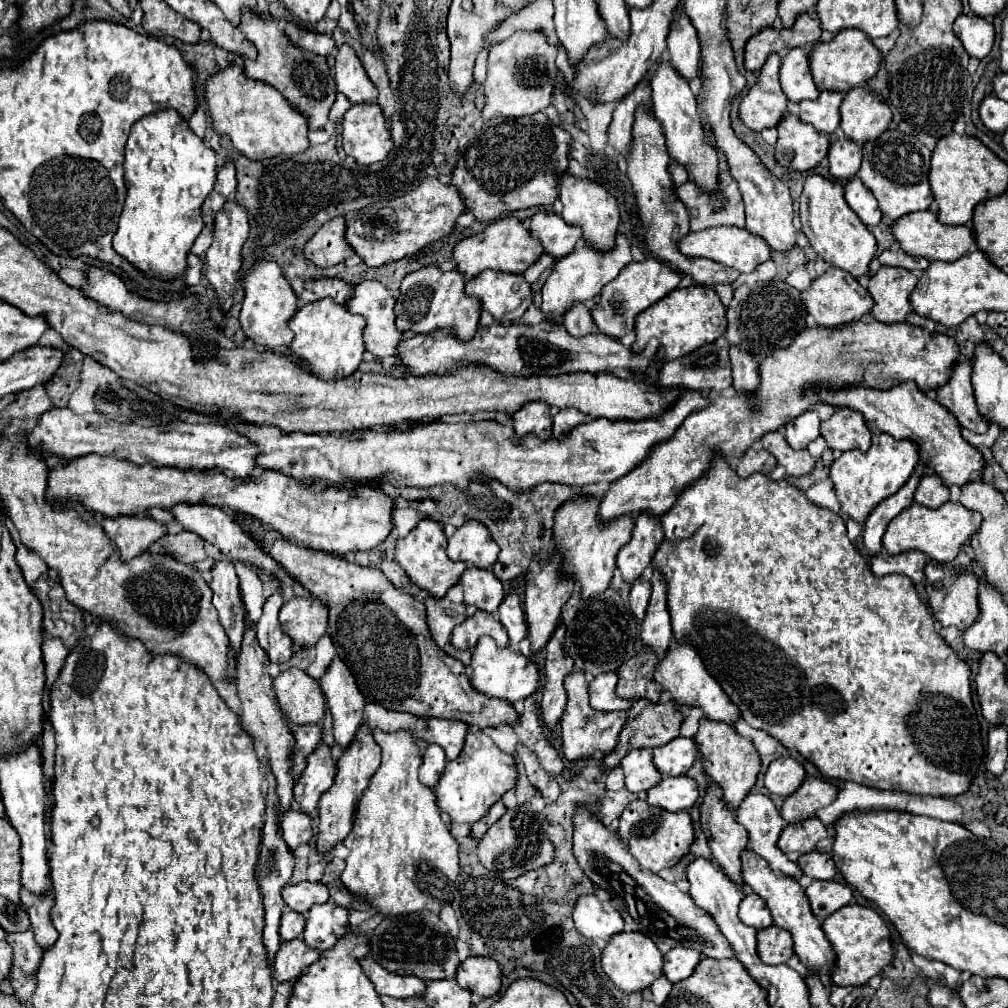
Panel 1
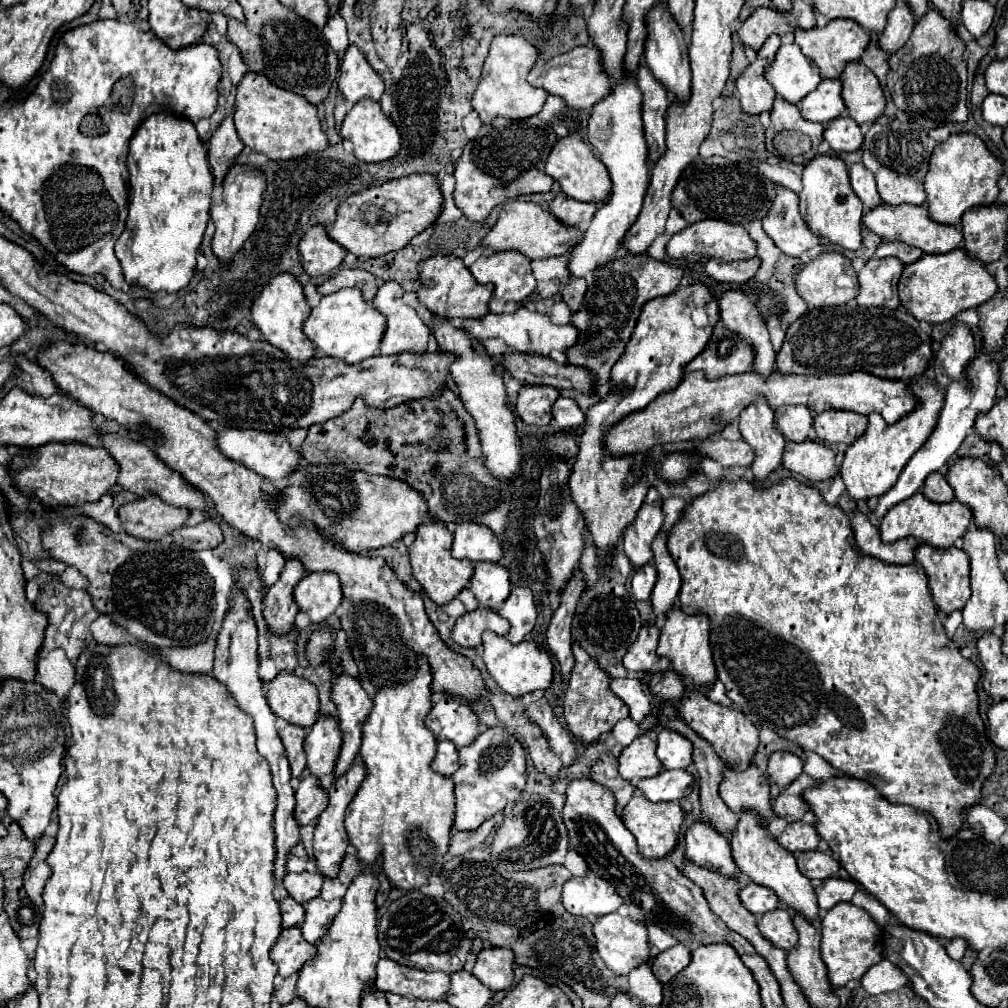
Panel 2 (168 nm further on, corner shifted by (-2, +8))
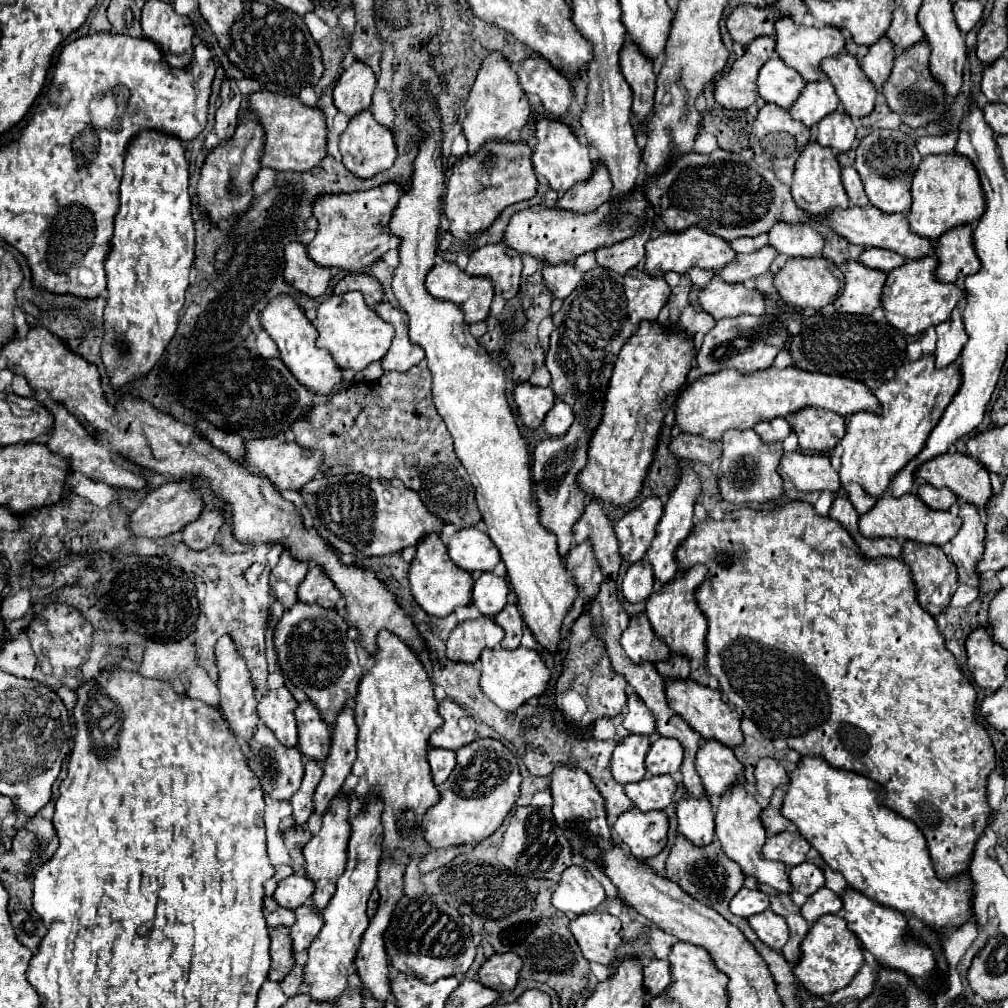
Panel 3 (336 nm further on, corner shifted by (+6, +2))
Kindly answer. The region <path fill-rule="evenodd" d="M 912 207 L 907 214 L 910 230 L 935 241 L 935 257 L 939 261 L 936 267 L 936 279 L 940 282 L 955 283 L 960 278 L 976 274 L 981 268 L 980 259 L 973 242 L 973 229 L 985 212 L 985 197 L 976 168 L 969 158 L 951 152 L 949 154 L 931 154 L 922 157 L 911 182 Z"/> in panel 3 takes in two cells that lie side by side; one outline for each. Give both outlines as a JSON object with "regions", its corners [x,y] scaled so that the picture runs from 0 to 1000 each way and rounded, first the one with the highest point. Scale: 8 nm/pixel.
{"regions":[[[[943,151],[941,153],[924,153],[915,156],[911,168],[907,173],[904,181],[904,194],[906,196],[905,205],[900,212],[903,228],[929,239],[935,232],[940,230],[941,227],[952,224],[953,222],[969,223],[973,213],[977,210],[977,195],[968,167],[964,164],[961,157]]],[[[953,222],[941,227],[928,239],[928,255],[932,259],[929,277],[933,280],[947,281],[972,268],[965,227],[965,223]]]]}

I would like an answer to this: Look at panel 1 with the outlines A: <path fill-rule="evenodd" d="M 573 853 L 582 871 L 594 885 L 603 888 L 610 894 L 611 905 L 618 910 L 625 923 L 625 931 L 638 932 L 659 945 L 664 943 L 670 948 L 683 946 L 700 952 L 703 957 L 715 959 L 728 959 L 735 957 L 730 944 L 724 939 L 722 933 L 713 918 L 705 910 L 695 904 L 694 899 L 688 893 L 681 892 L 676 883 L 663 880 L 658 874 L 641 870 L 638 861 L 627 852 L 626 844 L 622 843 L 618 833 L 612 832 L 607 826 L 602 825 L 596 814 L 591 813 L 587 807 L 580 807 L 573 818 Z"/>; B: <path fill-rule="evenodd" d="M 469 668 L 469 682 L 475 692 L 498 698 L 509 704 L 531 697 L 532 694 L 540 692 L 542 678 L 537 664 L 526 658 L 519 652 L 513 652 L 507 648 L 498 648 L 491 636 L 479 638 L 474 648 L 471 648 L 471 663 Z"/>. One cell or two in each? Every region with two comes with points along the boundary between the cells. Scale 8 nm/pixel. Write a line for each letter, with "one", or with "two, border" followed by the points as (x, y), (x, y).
A: one
B: one

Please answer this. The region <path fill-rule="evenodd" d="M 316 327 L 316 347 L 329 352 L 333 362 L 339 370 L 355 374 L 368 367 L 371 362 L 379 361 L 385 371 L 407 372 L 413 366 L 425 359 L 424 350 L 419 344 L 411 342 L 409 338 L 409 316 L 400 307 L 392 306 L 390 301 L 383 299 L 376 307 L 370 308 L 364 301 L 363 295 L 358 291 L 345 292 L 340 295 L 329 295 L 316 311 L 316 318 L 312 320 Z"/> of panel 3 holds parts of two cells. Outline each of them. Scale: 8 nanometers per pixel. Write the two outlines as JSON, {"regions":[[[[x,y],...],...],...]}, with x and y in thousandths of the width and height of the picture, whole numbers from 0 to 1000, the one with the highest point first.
{"regions":[[[[355,289],[326,293],[313,309],[310,317],[313,324],[313,344],[326,349],[336,367],[352,371],[365,364],[368,359],[376,358],[385,349],[390,336],[390,323],[374,313],[370,306],[365,305],[360,293]]],[[[380,297],[370,305],[374,313],[390,323],[390,336],[385,349],[376,357],[382,368],[404,369],[422,356],[421,347],[406,335],[406,313],[397,305]]]]}

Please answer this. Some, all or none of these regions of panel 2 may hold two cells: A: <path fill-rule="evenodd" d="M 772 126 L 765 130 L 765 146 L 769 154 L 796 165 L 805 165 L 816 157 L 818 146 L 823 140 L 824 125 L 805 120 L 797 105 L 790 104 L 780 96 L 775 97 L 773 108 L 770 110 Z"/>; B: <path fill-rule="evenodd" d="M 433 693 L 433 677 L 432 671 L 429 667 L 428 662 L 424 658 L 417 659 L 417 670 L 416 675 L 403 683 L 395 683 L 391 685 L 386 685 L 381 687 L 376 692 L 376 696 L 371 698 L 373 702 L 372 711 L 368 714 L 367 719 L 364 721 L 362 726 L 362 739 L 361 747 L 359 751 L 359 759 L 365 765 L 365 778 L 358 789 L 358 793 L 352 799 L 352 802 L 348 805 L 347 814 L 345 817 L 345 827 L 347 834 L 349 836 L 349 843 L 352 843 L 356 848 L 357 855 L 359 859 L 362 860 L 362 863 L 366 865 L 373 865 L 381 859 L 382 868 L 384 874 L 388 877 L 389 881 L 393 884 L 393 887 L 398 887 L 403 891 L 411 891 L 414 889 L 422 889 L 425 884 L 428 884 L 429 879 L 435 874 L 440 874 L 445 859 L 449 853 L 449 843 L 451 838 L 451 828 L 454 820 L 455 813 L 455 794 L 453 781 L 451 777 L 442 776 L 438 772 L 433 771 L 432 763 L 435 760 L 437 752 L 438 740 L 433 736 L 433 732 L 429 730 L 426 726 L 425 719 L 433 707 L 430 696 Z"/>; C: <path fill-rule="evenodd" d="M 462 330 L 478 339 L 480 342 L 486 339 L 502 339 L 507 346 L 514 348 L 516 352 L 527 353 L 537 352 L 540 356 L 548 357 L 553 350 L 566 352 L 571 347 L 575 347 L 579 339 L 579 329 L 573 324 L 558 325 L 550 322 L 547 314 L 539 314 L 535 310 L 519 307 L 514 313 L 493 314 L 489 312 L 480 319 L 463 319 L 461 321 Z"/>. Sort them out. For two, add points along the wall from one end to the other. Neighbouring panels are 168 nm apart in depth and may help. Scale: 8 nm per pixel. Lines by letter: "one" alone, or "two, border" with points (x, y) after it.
A: one
B: one
C: one

